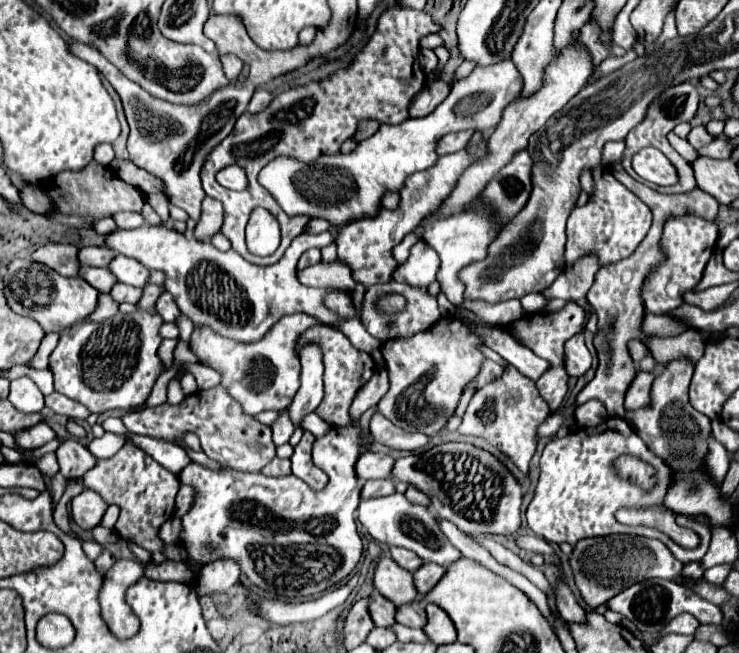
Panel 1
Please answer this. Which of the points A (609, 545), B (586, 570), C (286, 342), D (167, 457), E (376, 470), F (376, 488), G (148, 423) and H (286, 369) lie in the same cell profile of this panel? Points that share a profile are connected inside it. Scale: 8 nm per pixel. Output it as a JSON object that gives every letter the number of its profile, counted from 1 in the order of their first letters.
{"A":1,"B":1,"C":2,"D":3,"E":4,"F":5,"G":6,"H":2}

